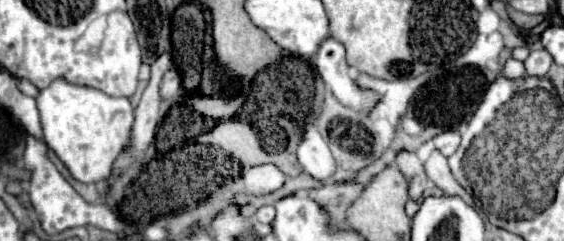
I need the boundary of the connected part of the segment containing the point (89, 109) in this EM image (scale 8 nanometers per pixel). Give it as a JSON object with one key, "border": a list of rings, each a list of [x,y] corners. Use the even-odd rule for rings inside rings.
{"border":[[[57,78],[47,88],[39,90],[35,100],[43,138],[63,160],[73,178],[79,182],[101,182],[107,178],[107,174],[111,174],[111,162],[117,158],[123,142],[127,142],[127,130],[131,130],[131,102],[127,98],[107,96],[89,86],[69,84],[63,78]]]}

